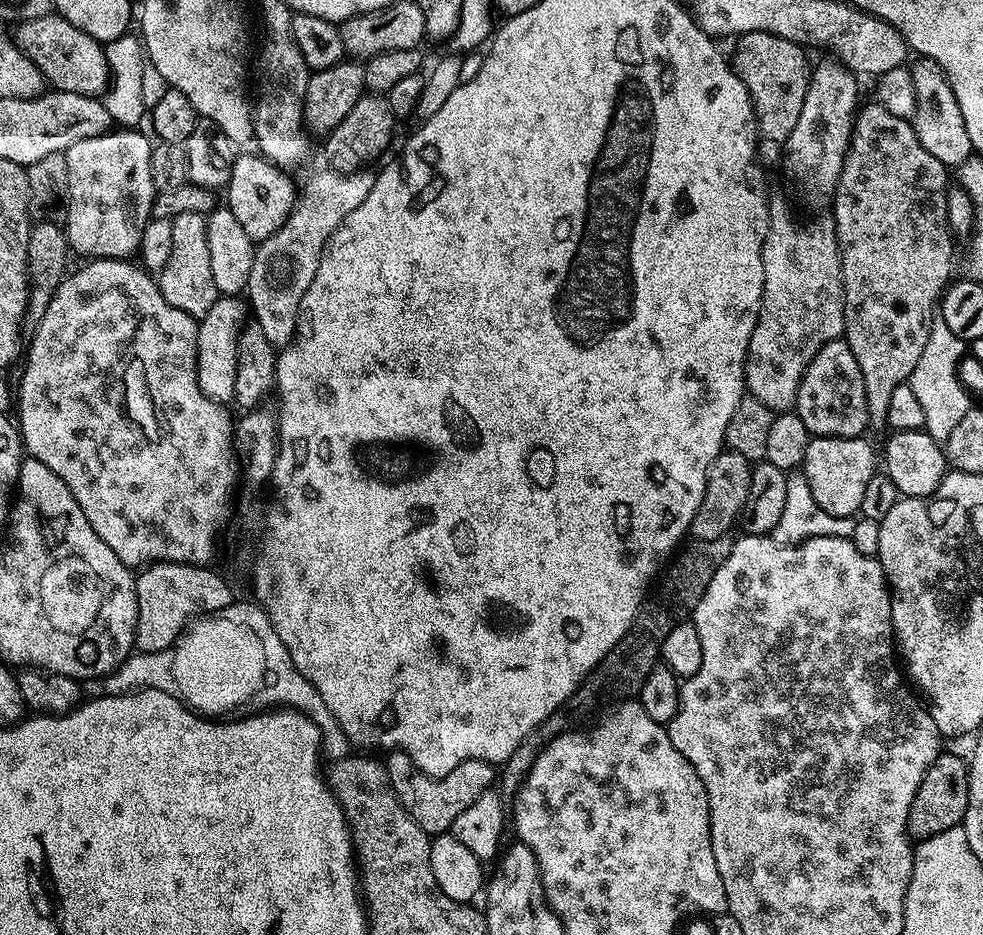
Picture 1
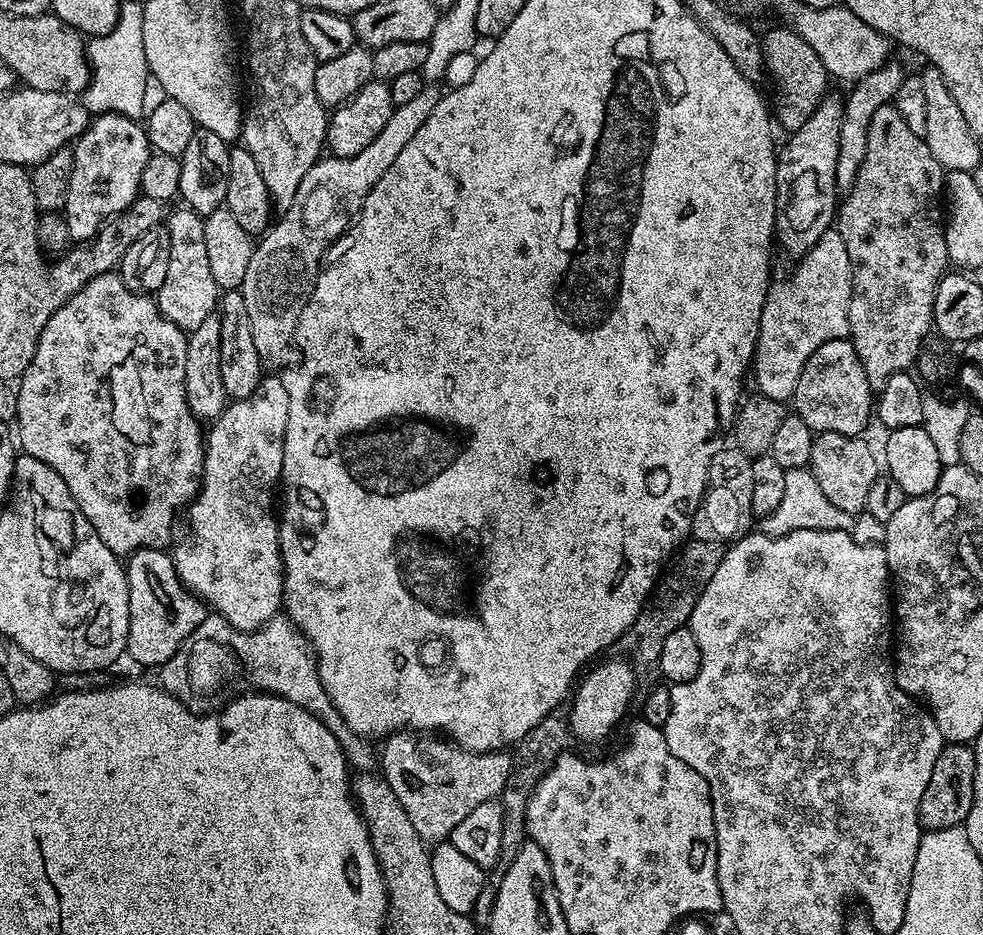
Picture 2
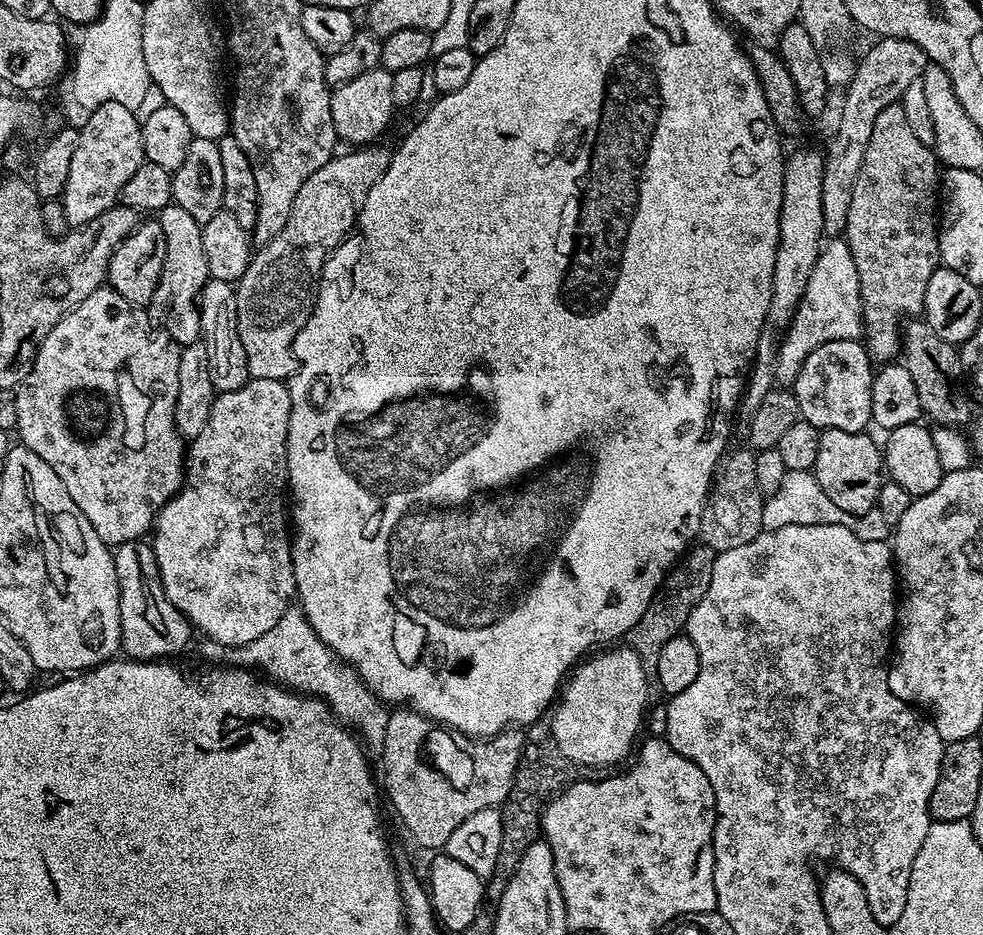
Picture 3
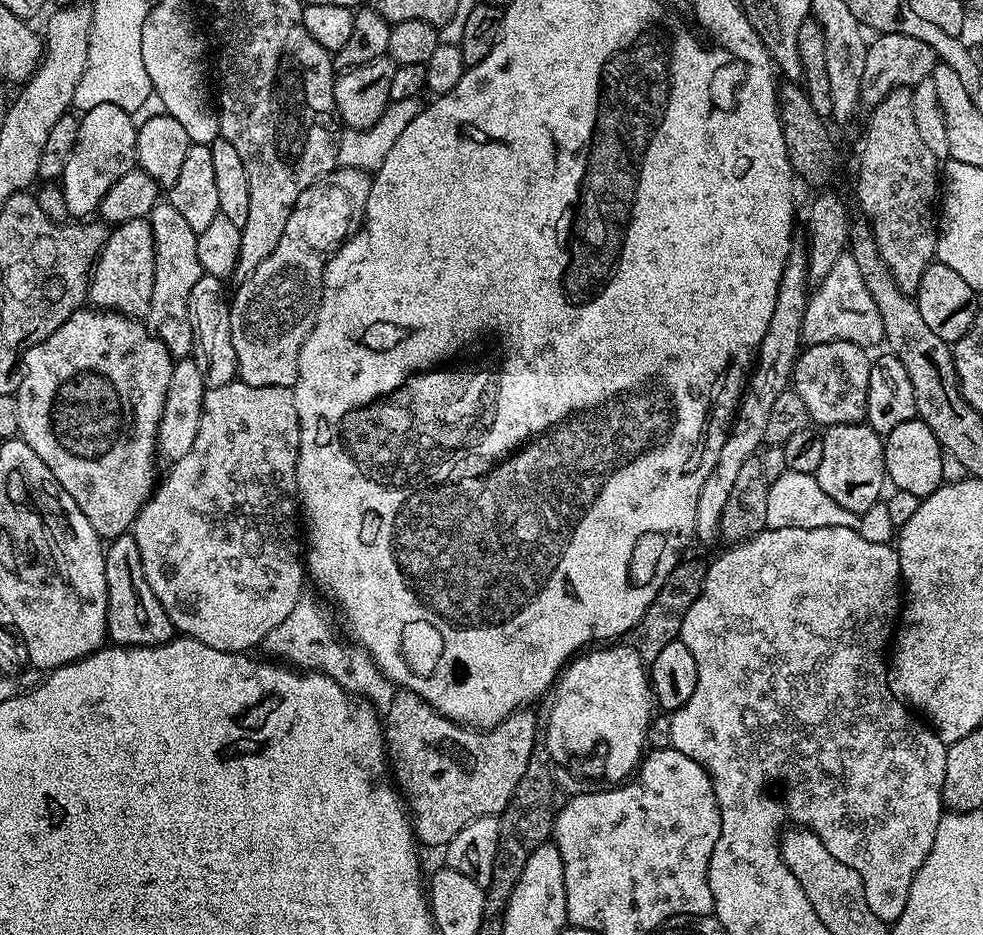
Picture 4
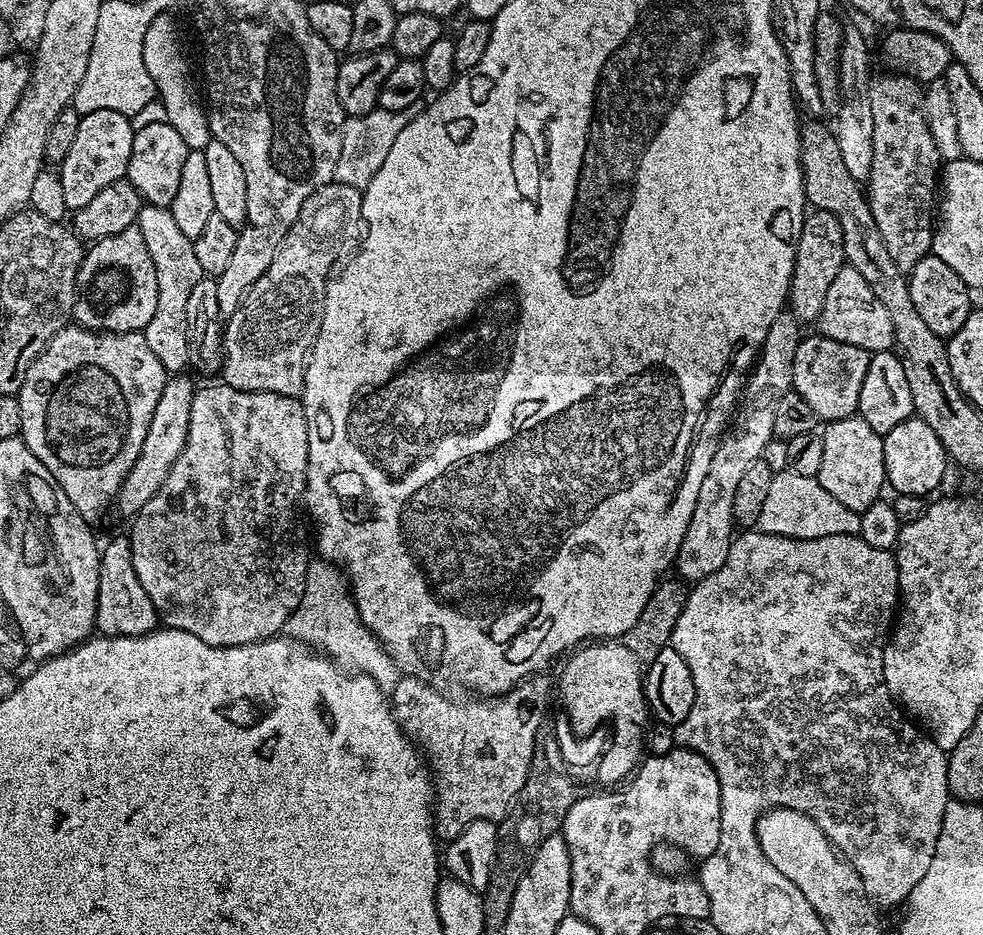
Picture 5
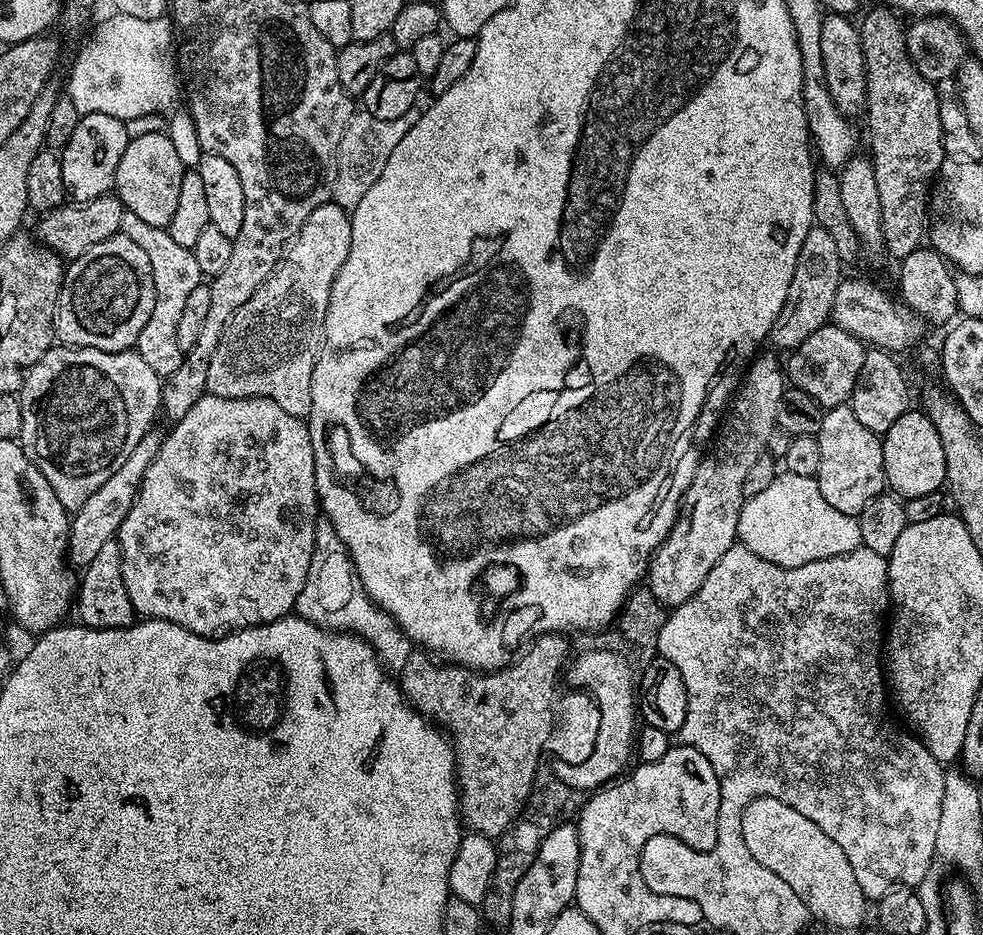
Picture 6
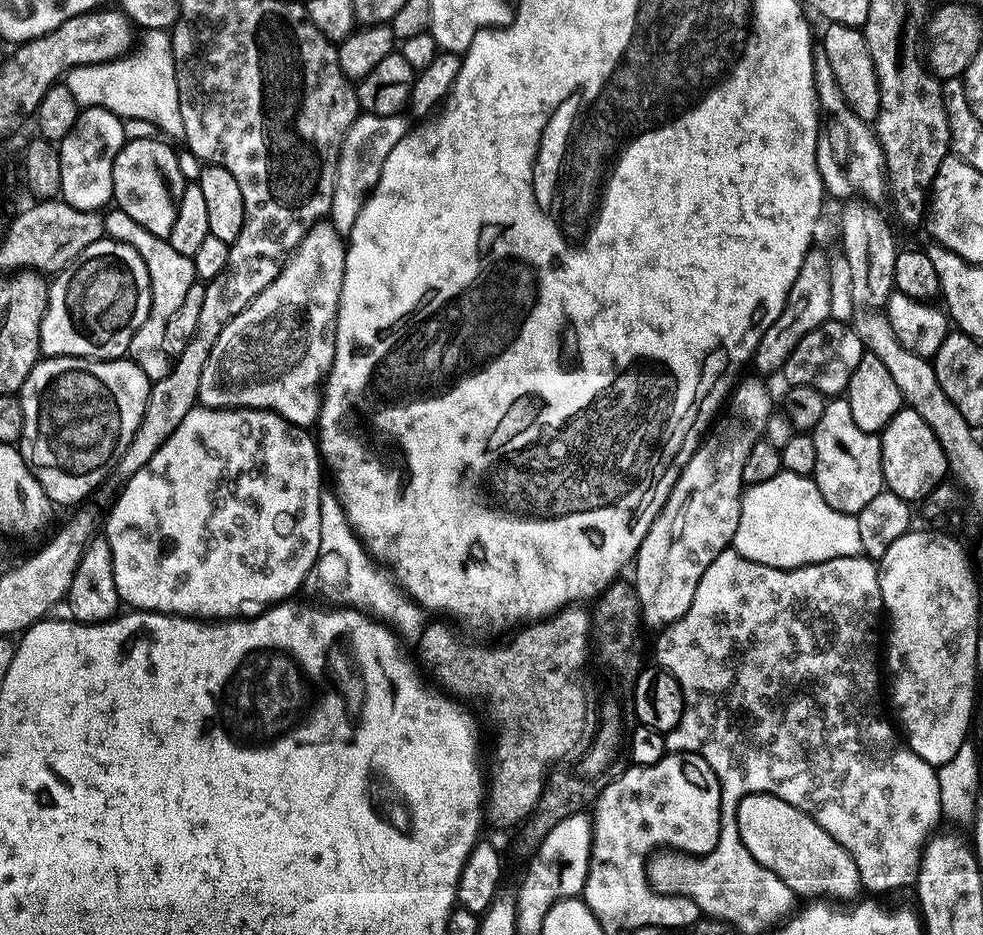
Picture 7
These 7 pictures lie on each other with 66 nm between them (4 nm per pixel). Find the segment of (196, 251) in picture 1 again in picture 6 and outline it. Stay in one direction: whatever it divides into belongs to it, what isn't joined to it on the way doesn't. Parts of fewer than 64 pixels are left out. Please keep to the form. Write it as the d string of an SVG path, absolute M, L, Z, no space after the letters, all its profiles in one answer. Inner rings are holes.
M125 211L120 223L123 235L129 236L142 250L146 250L146 258L150 258L150 270L154 274L154 310L150 310L150 318L146 326L142 326L142 334L138 334L134 351L141 356L162 378L167 378L182 366L186 355L185 349L178 346L178 321L182 319L182 310L186 306L188 297L194 286L202 282L200 271L198 270L198 258L190 248L178 246L174 238L170 238L167 228L150 226L150 222L142 222L134 213Z

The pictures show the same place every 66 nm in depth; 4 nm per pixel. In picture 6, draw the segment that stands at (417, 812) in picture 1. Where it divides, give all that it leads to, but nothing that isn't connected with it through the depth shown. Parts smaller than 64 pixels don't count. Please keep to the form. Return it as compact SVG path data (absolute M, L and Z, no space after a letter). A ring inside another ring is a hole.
M545 632L544 635L535 637L531 641L532 648L525 647L507 666L498 668L494 672L478 672L474 668L461 668L459 664L451 662L436 662L440 664L432 664L433 657L424 650L414 650L410 654L410 658L406 662L406 666L402 666L402 670L398 674L398 683L404 697L407 698L409 704L420 713L421 716L435 722L450 737L452 747L456 750L456 778L458 781L458 791L460 793L460 818L465 825L468 824L473 833L499 837L501 833L507 831L515 822L517 822L520 814L527 806L527 800L531 798L533 784L535 782L536 772L542 767L542 758L539 755L539 748L544 743L545 732L548 732L549 709L551 707L551 690L554 685L561 679L562 673L566 668L566 661L569 659L568 644L563 635L555 632Z

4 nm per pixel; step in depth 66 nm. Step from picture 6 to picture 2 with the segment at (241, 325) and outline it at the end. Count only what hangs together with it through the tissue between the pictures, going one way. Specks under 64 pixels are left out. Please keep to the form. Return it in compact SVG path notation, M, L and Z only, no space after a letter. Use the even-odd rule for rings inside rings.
M425 83L411 102L395 105L390 122L382 126L382 134L378 134L366 150L353 156L329 155L317 160L310 170L306 170L306 178L302 178L294 202L290 202L288 209L255 241L250 267L246 269L246 278L238 291L246 302L250 334L254 334L254 346L265 369L293 367L298 356L294 347L298 318L314 294L329 247L348 231L372 187L386 170L390 170L390 166L394 166L394 158L402 154L402 146L406 146L406 142L422 130L422 122L434 114L434 106L438 106L442 95L441 89L436 88L439 87L435 83Z

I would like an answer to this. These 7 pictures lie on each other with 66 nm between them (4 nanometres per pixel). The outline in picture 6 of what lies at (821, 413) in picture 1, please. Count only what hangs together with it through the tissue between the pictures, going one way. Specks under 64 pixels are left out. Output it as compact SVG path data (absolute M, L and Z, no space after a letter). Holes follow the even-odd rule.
M827 322L820 329L810 334L798 347L791 349L792 356L786 360L786 376L791 387L810 394L827 410L836 408L839 404L848 404L852 391L858 382L858 374L862 374L862 362L866 345L852 334L846 334L836 324Z

